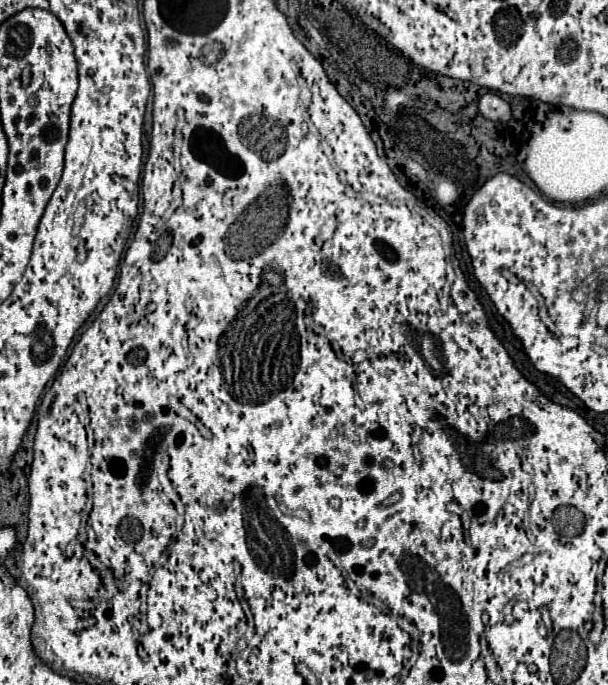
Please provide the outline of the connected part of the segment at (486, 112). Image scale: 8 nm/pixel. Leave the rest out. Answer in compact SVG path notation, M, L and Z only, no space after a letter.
M488 92L480 98L480 114L494 122L508 122L510 120L510 106L500 96Z

